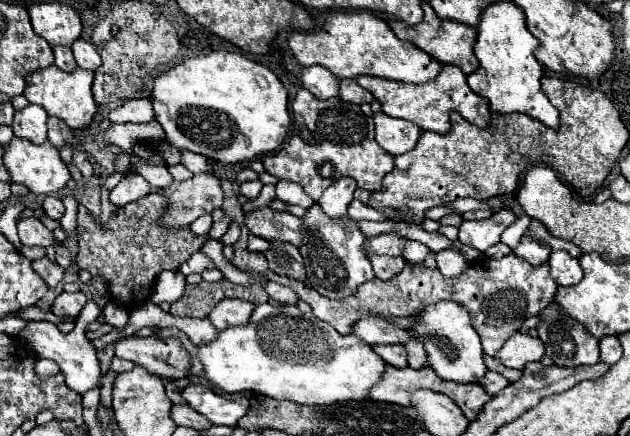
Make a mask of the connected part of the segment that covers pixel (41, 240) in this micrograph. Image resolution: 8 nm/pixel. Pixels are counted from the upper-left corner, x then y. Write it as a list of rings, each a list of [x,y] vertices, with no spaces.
[[[21,218],[17,222],[17,230],[19,230],[19,240],[23,246],[53,246],[55,238],[53,238],[53,232],[47,230],[43,226],[41,220],[37,218]]]

